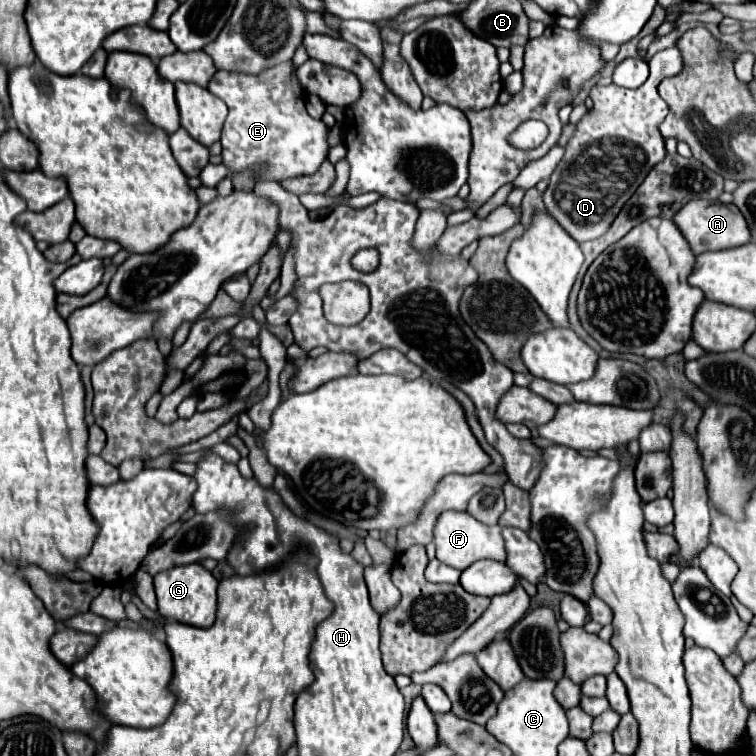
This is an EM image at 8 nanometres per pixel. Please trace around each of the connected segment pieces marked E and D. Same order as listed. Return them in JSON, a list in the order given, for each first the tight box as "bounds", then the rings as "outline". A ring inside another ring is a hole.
[{"bounds":[208,62,328,182],"outline":[[[292,62],[272,66],[272,68],[264,70],[262,74],[256,74],[256,76],[218,70],[214,74],[214,78],[210,80],[208,90],[214,96],[218,96],[220,100],[224,100],[228,106],[228,118],[226,118],[224,128],[222,128],[222,158],[224,158],[224,164],[232,172],[250,168],[254,164],[266,164],[260,180],[282,182],[290,176],[314,174],[320,168],[320,164],[326,160],[326,156],[328,156],[328,142],[326,142],[328,128],[324,122],[308,116],[306,102],[304,102],[306,92],[302,90],[302,86],[296,78],[296,68]]]},{"bounds":[542,48,682,244],"outline":[[[666,48],[652,56],[650,76],[640,88],[628,90],[610,84],[590,90],[594,106],[576,124],[564,148],[564,158],[558,162],[542,194],[548,214],[578,244],[606,234],[626,200],[630,200],[646,174],[666,156],[664,138],[658,126],[668,114],[668,104],[658,96],[658,84],[680,70],[682,58],[678,48]]]}]

